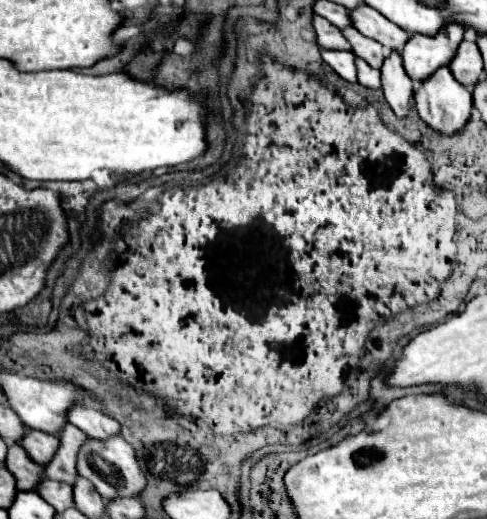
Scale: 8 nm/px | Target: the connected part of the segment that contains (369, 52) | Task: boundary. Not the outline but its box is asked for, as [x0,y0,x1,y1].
[343,29,387,69]

